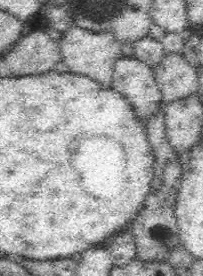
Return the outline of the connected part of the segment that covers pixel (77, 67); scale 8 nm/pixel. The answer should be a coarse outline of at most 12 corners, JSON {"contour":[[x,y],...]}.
{"contour":[[74,27],[59,34],[69,73],[111,89],[123,54],[113,34]]}

